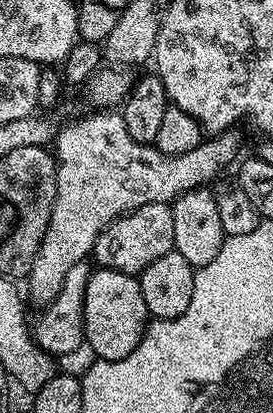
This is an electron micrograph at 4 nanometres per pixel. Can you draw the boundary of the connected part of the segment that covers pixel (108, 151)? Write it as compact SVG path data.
M95 111L92 117L79 117L76 121L71 121L63 130L58 130L57 136L53 141L53 156L57 162L55 170L57 171L57 195L55 196L55 206L51 212L51 226L47 229L45 239L41 243L41 247L37 251L37 255L31 264L30 273L26 274L25 282L27 281L27 289L25 285L25 293L28 298L32 297L33 300L39 304L39 307L45 307L49 302L55 298L57 291L61 291L61 283L65 279L65 275L69 275L69 270L72 269L76 263L87 261L92 256L97 239L101 235L101 231L106 229L114 223L117 218L123 216L124 213L131 213L137 207L145 207L149 203L161 203L166 201L168 203L174 202L175 198L180 193L188 193L191 189L198 189L200 187L210 184L211 179L215 178L223 169L227 168L239 155L243 143L245 141L245 133L241 127L232 127L225 132L216 134L210 141L204 141L198 145L193 151L186 153L184 157L169 157L166 153L156 149L154 145L142 145L133 139L133 135L129 135L129 131L125 131L125 123L123 122L122 112L119 111Z

